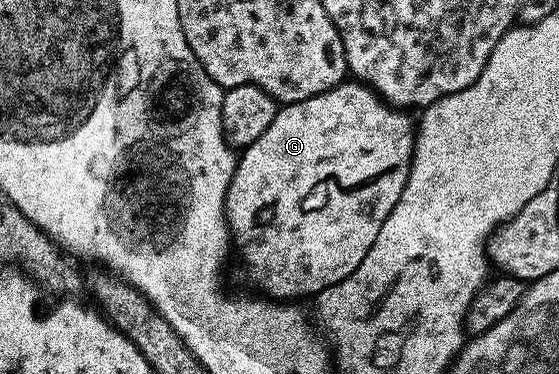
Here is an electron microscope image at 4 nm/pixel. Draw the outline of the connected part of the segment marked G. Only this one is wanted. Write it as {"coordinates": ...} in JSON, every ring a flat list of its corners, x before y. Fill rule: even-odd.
{"coordinates":[[352,78,347,83,334,86,314,98,283,105,277,111,274,122,270,122,270,127,262,134,262,138,258,138,258,142,239,153,236,170,224,199,224,216,228,220,228,230,232,234,235,247,240,247,241,254,248,256,244,260,244,268,248,271,249,278,261,288,259,291,265,297,277,302,296,302,299,301,299,296,315,298,322,290,350,278,350,274,354,274,354,270,362,266,362,258,366,258,370,246,374,246,374,238,378,238,382,222,386,222,386,218,390,218,390,210,398,206,398,198,402,198,402,190,406,190,406,178,410,178,417,125,408,116,411,115,407,111,392,107,385,100,381,100,373,88]]}

